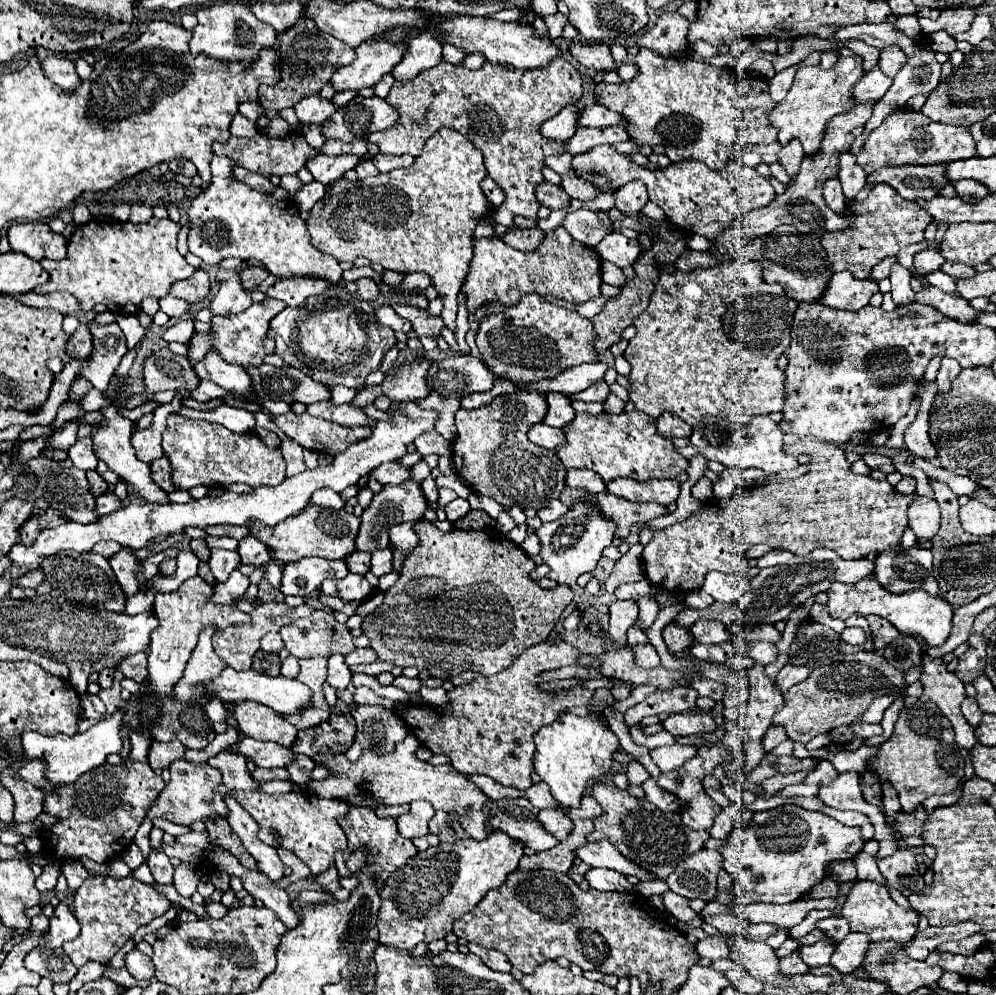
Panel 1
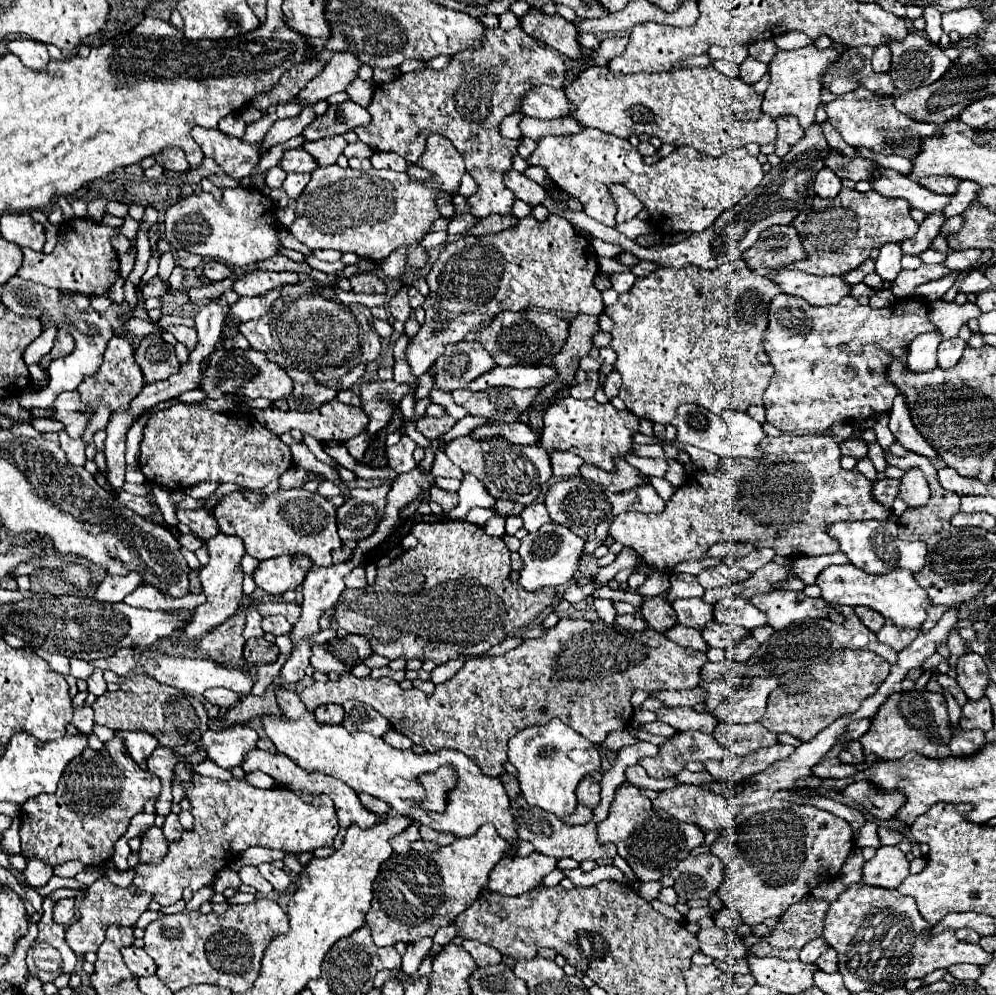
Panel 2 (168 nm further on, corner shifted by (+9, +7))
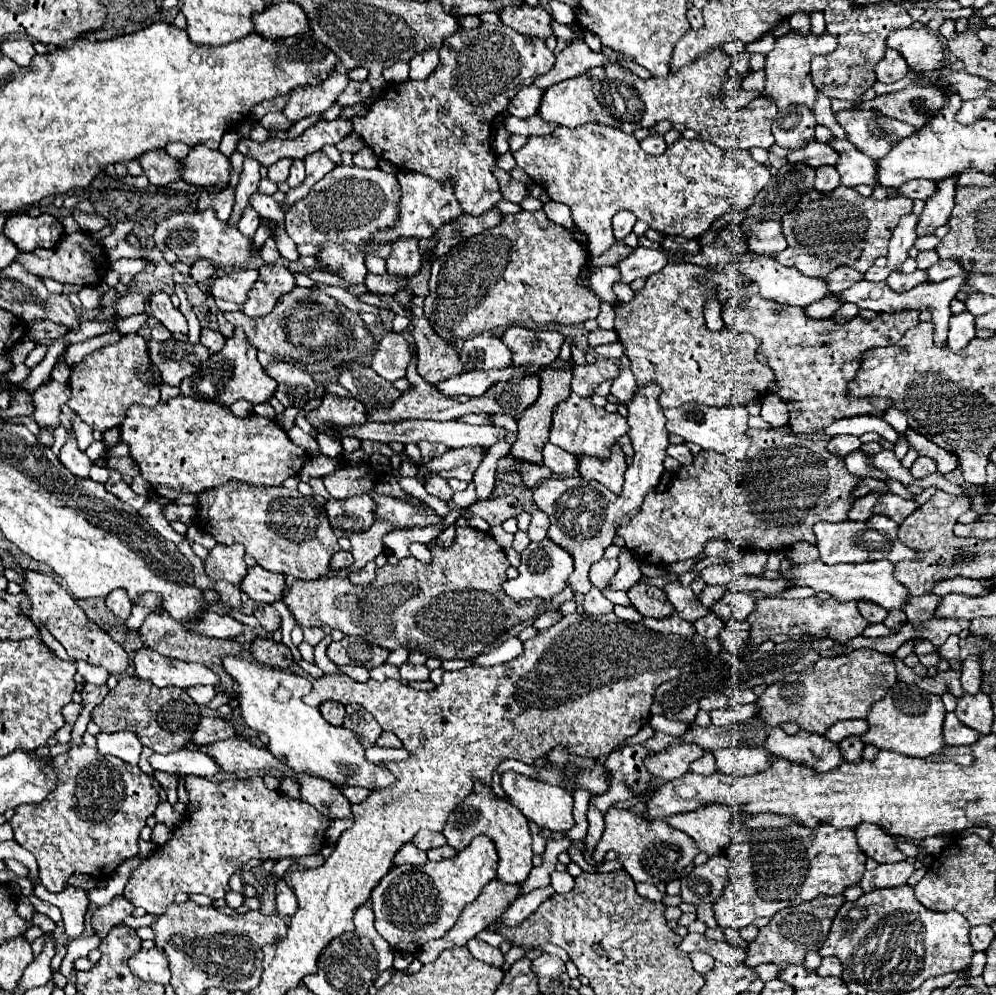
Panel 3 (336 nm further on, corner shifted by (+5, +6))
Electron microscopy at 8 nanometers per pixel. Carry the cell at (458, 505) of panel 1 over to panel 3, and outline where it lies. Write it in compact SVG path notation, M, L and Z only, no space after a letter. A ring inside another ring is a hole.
M432 474L424 486L426 486L428 494L432 494L432 496L436 496L436 498L440 498L444 502L452 500L452 494L454 494L452 488L448 486L448 482L444 478L438 478L438 474Z

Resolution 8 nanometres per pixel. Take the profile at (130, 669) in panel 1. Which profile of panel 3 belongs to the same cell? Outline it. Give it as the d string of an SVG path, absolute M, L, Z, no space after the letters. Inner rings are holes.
M28 570L24 574L24 578L26 578L24 592L32 600L32 608L28 610L28 616L34 620L36 626L46 624L48 630L52 632L52 636L66 648L70 658L84 660L92 666L102 666L110 674L120 674L128 668L130 660L128 660L126 650L118 642L114 642L106 632L102 632L94 622L90 622L86 618L86 614L82 612L82 608L76 604L76 600L62 586L58 586L50 576L40 574L40 572Z

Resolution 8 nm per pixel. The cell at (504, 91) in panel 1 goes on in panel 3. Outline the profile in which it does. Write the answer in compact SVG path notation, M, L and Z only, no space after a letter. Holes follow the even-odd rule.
M480 24L474 30L460 28L458 34L446 38L440 50L440 66L426 80L404 80L382 88L382 96L374 100L364 118L354 118L354 132L362 136L366 146L382 160L396 164L400 170L416 170L440 180L456 182L456 198L466 214L480 216L496 208L502 200L500 184L492 170L496 168L496 154L490 146L490 124L502 114L520 88L534 84L538 76L554 68L554 54L540 38L528 38L504 24Z

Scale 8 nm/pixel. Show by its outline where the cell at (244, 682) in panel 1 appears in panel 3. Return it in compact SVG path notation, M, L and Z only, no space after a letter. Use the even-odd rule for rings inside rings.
M140 648L134 654L134 674L142 680L154 682L154 686L218 686L220 678L204 664L190 664L174 658L166 658L152 648Z

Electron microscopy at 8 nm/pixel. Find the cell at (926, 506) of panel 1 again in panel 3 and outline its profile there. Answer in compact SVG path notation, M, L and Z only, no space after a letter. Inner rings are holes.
M918 456L918 460L912 464L910 472L912 472L912 476L914 476L916 480L918 480L918 478L924 478L924 476L936 472L936 462L934 462L932 458L928 458L928 456Z

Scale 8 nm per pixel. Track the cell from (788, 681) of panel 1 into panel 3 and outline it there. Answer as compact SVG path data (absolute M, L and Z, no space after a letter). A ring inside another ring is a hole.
M758 702L752 704L742 704L742 706L726 706L720 710L712 710L710 718L714 726L726 726L726 724L734 724L734 722L744 722L748 718L758 716L760 706Z

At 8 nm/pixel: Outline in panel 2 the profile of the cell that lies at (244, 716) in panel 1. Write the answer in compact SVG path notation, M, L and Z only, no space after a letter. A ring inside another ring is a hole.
M208 689L204 693L204 699L210 703L210 705L216 705L216 707L222 707L222 709L230 709L232 705L236 705L238 701L238 695L228 691L228 689Z

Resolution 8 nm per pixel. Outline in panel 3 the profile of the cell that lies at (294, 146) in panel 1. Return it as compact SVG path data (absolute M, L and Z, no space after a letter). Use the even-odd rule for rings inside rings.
M198 144L182 160L184 182L198 186L216 186L230 182L230 158L224 156L218 148L212 150L204 144Z

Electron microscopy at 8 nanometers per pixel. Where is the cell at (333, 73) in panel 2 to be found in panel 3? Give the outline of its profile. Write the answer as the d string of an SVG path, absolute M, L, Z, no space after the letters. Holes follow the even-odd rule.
M332 70L328 78L322 80L322 84L318 86L294 88L286 104L286 118L290 122L298 122L306 116L326 112L336 102L336 98L340 96L340 92L346 88L348 82L350 82L348 74Z

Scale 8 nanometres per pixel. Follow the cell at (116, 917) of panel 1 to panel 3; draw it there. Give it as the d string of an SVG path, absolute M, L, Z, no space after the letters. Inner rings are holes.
M114 896L110 904L106 906L98 906L94 912L92 912L92 928L94 928L94 934L98 938L106 938L106 934L118 926L124 918L132 916L134 912L134 904L128 902L124 896Z

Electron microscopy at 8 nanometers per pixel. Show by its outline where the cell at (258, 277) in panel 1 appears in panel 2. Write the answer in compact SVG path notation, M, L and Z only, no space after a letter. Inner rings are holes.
M208 261L204 265L204 277L210 279L210 281L222 281L222 279L226 279L230 275L232 275L232 271L220 261Z

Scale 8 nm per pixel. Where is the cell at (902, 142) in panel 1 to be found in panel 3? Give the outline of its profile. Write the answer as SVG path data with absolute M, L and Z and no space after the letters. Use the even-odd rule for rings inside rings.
M840 110L838 122L848 134L848 140L870 158L886 156L894 144L918 132L912 124L882 116L878 110Z

